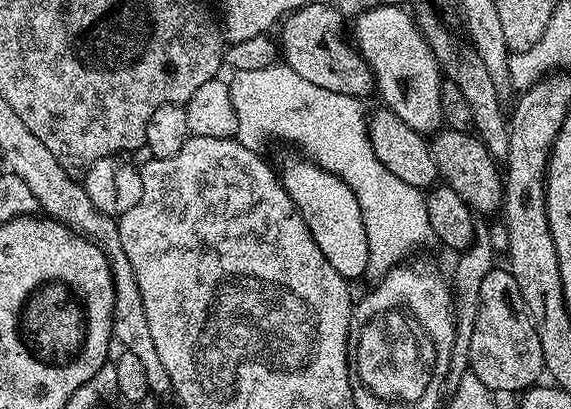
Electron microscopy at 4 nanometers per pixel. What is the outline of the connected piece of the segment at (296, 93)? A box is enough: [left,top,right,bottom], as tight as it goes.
[228,62,431,277]

